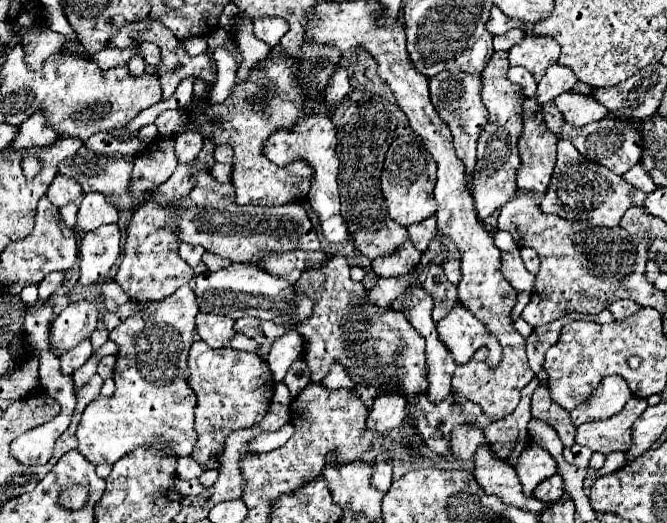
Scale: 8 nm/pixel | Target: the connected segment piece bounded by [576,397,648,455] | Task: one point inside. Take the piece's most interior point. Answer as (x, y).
(615, 434)

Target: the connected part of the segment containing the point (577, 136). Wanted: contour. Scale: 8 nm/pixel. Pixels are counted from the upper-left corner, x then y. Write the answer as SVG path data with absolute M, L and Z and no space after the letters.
M602 119L602 121L586 125L586 127L572 127L566 123L560 131L560 137L572 141L572 145L580 151L580 155L608 167L616 175L624 175L628 169L632 169L640 161L640 153L642 153L640 127L626 125L620 119Z

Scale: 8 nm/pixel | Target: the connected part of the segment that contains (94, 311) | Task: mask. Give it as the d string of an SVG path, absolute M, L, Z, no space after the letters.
M80 301L68 305L50 327L50 351L60 357L64 351L88 339L98 323L98 305L94 301Z

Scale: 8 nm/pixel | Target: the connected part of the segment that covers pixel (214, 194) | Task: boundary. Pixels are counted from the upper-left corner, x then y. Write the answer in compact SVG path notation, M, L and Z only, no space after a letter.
M196 171L196 185L180 205L172 207L176 211L180 241L202 245L206 251L214 255L228 257L234 263L262 263L264 255L280 253L280 251L316 251L320 249L316 231L306 215L302 203L286 203L276 207L260 207L260 205L242 205L238 207L234 201L232 183L218 183L208 171Z

